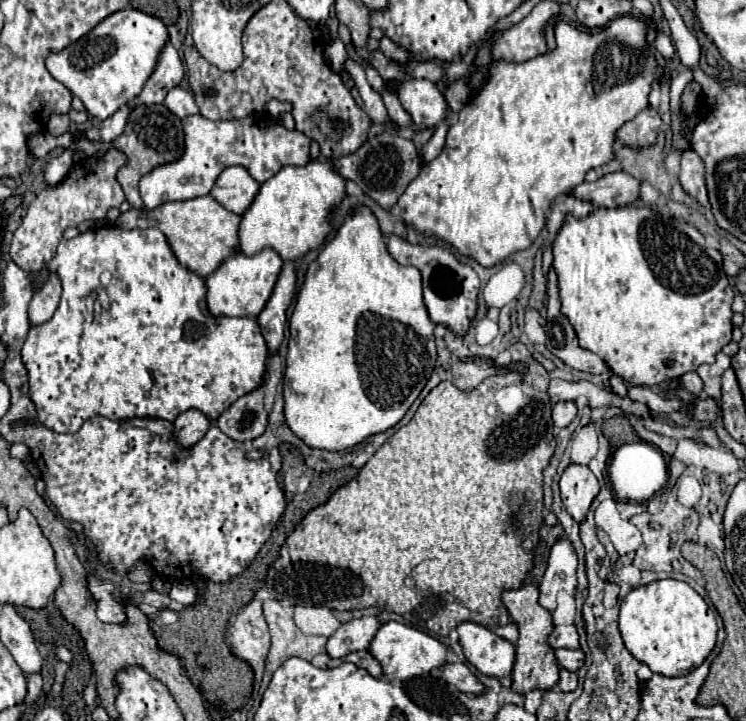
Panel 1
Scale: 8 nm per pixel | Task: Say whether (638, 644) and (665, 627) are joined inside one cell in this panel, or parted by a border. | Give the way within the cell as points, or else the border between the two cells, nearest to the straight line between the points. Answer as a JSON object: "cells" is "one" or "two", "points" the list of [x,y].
{"cells":"one","points":[[651,634]]}

